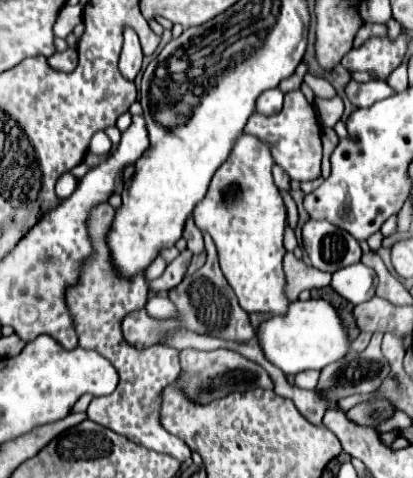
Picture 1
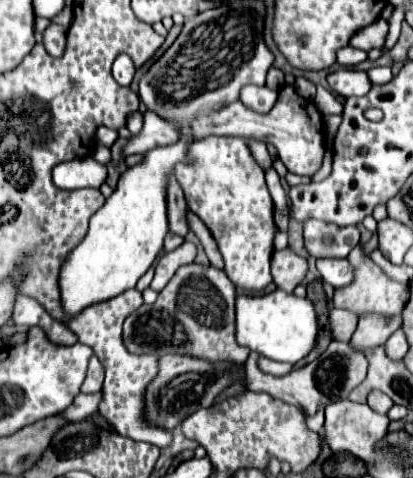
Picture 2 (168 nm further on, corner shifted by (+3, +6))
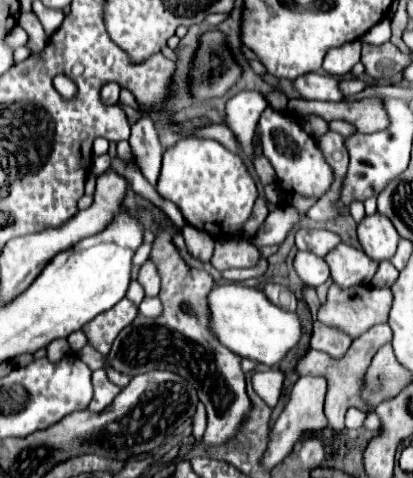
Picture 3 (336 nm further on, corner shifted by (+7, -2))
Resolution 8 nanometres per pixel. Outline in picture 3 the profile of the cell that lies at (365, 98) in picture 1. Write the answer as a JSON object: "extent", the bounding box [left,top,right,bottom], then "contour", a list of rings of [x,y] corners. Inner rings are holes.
{"extent":[294,72,342,102],"contour":[[[318,72],[304,74],[294,80],[294,88],[306,100],[332,100],[332,102],[342,100],[338,80],[330,74],[318,74]]]}

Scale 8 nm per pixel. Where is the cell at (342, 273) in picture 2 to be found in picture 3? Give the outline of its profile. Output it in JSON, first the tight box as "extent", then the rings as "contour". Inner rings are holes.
{"extent":[294,252,330,286],"contour":[[[296,252],[294,256],[294,270],[300,280],[308,286],[320,286],[330,278],[328,264],[320,256],[312,256],[312,252]]]}

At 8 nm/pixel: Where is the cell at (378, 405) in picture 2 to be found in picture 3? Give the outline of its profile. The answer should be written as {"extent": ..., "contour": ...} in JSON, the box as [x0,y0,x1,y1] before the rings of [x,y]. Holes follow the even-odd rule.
{"extent":[296,324,392,436],"contour":[[[378,324],[378,326],[372,326],[368,332],[364,332],[362,336],[358,336],[348,354],[342,358],[342,360],[332,360],[328,354],[310,354],[310,350],[298,360],[296,364],[296,372],[298,376],[324,376],[326,382],[328,382],[328,392],[326,392],[326,406],[324,406],[324,412],[326,412],[326,418],[328,418],[328,426],[332,428],[332,432],[338,436],[342,432],[346,432],[344,428],[344,412],[346,408],[354,406],[354,408],[360,408],[364,410],[364,402],[360,398],[360,388],[362,388],[362,376],[372,360],[372,356],[376,354],[376,350],[384,344],[388,344],[392,340],[392,330],[388,324]]]}

